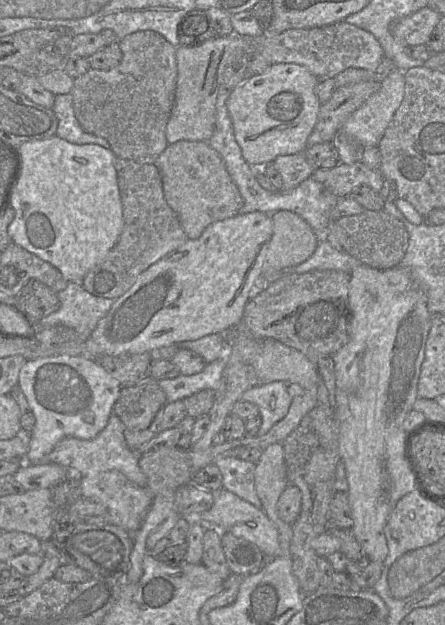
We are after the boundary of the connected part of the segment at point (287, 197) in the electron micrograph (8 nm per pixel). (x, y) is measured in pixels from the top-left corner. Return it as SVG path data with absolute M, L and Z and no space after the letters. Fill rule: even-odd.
M222 87L219 91L216 102L215 130L207 142L223 157L227 170L243 198L243 207L239 214L255 211L264 212L266 214L283 210L291 211L302 217L319 238L324 237L329 223L333 220L333 210L340 197L329 192L323 183L317 182L312 178L301 182L291 191L268 191L264 189L256 178L256 169L258 168L251 166L244 159L242 150L235 139L233 123L229 115L227 103L230 92L231 90L226 87Z

